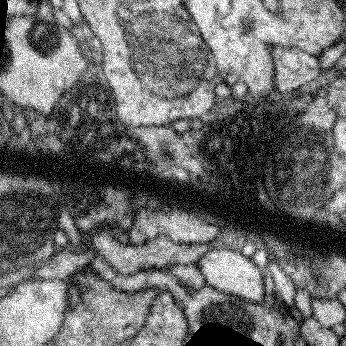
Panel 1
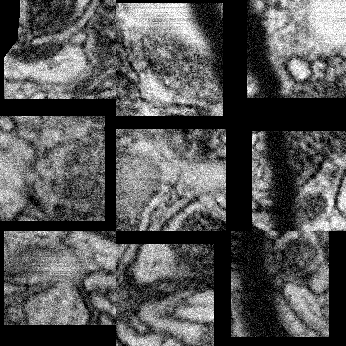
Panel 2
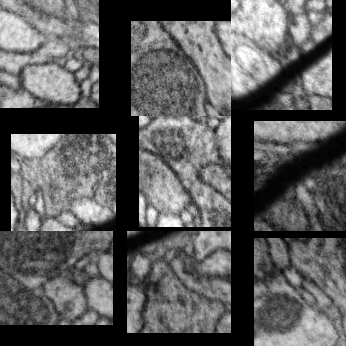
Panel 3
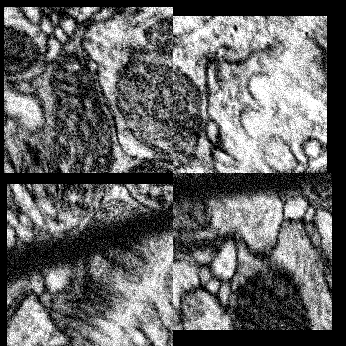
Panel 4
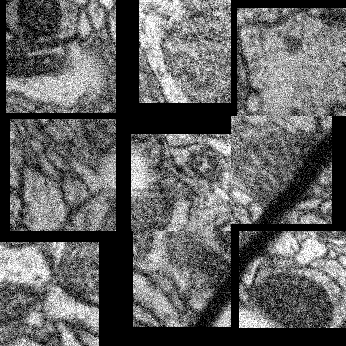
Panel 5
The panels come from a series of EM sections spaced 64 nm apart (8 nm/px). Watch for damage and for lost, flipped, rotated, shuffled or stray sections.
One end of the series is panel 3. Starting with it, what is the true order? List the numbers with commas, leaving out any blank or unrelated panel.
3, 1, 5, 2, 4

